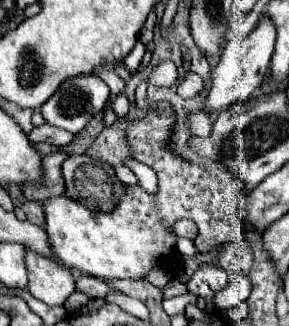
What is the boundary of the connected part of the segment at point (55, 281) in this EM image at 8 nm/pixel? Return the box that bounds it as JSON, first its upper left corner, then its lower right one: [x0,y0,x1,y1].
[25,251,75,305]

